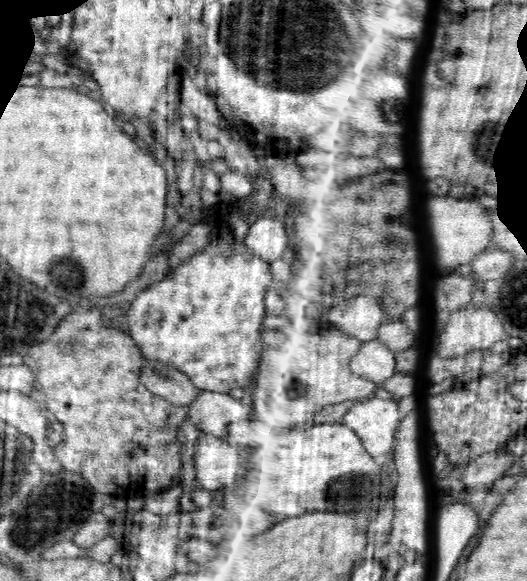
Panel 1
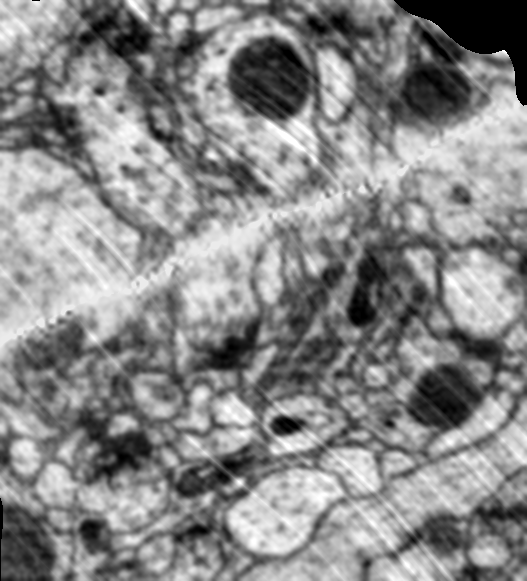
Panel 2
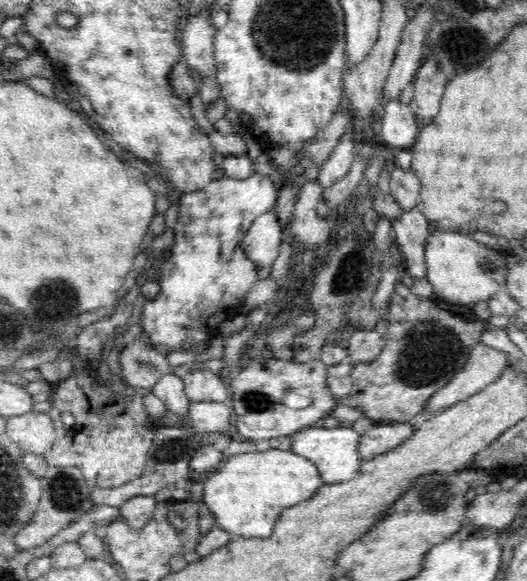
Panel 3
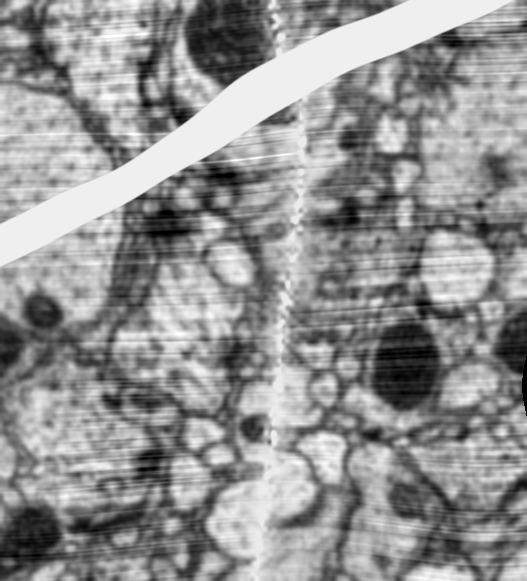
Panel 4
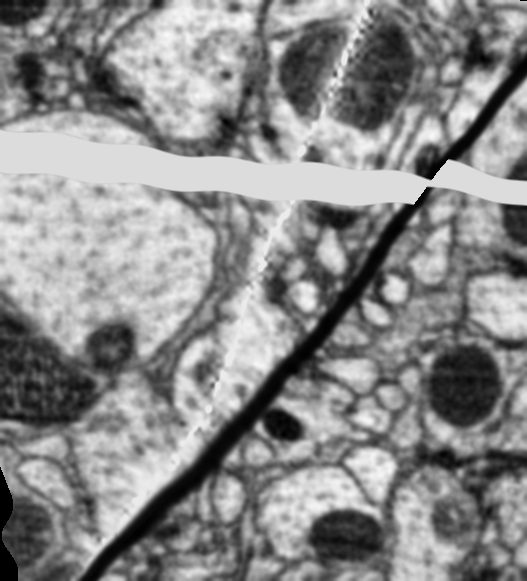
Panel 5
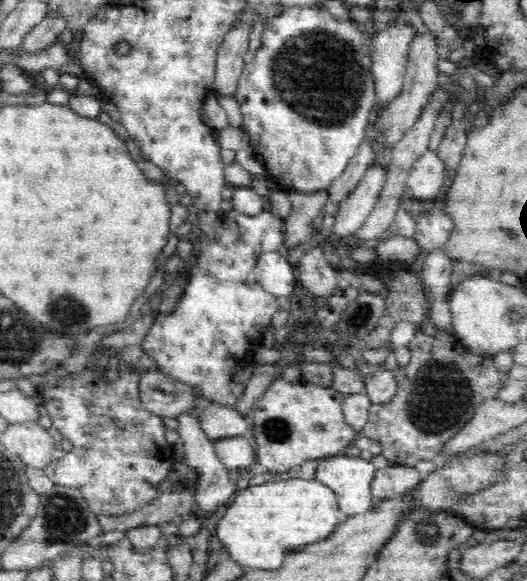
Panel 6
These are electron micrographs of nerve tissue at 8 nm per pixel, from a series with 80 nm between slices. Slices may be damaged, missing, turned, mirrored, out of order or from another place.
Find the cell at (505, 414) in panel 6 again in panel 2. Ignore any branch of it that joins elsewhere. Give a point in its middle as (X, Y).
(497, 406)

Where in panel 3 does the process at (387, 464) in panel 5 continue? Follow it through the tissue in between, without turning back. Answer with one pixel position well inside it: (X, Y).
(332, 449)

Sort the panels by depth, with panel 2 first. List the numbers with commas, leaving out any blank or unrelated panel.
2, 3, 6, 4, 1, 5

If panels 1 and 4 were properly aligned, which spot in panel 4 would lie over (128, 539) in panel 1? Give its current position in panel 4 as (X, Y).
(95, 571)

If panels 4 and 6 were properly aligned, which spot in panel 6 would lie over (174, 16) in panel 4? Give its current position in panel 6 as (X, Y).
(249, 45)

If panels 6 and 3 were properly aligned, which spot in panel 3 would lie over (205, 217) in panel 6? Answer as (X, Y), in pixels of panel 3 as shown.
(196, 192)

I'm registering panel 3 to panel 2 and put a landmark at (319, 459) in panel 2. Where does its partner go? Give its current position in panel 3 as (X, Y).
(290, 447)

